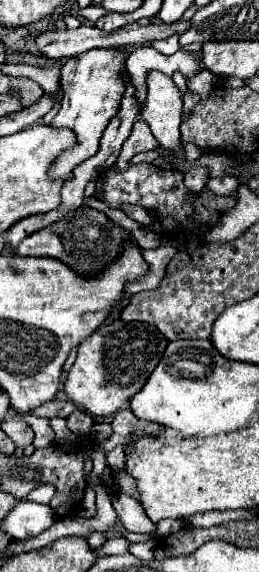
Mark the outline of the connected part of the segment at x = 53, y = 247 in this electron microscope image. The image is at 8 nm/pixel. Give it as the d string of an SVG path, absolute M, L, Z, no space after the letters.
M78 215L78 217L64 217L50 227L44 227L26 239L20 241L16 247L18 255L36 255L36 257L54 257L70 265L78 273L98 273L104 265L108 265L122 249L122 241L130 239L130 235L116 225L112 219L104 215L100 217L88 217L88 215Z

